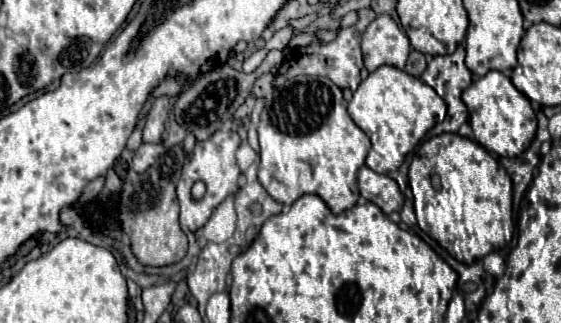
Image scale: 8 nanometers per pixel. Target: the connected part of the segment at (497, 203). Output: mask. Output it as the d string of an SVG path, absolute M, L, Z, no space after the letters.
M442 133L424 141L410 163L408 183L414 193L414 211L416 217L424 215L428 235L436 239L450 255L462 263L476 263L492 251L498 251L506 245L504 239L504 221L512 213L512 179L498 159L486 151L480 143L466 139L458 133Z

